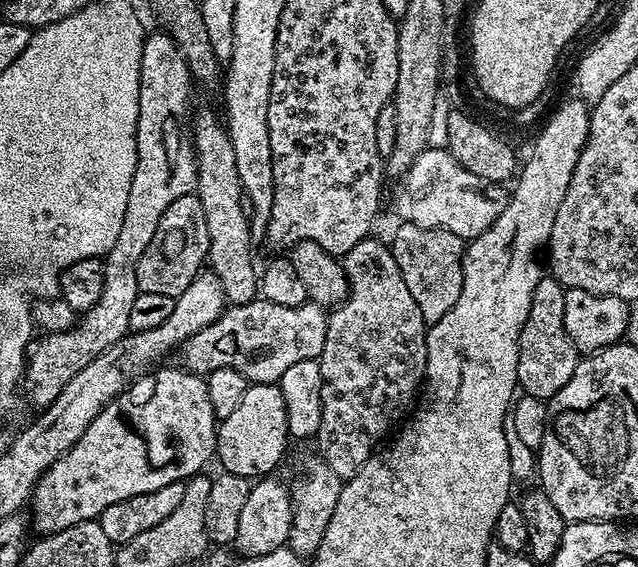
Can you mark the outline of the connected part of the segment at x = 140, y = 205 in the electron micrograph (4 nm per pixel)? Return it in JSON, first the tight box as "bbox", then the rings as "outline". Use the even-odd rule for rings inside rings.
{"bbox":[20,31,198,410],"outline":[[[151,31],[142,44],[142,57],[140,58],[140,114],[136,122],[136,174],[132,174],[132,190],[128,190],[128,207],[124,209],[124,223],[120,225],[120,235],[116,238],[116,243],[113,244],[112,250],[108,250],[102,260],[102,265],[104,266],[104,290],[100,294],[100,300],[89,308],[87,312],[81,313],[77,317],[76,323],[68,330],[64,330],[63,332],[48,332],[39,335],[31,343],[26,353],[26,367],[22,373],[20,388],[24,393],[25,399],[27,396],[35,404],[35,409],[38,410],[47,408],[52,402],[56,402],[60,390],[64,390],[64,386],[68,386],[68,382],[72,382],[72,378],[76,374],[80,374],[80,370],[84,370],[84,366],[88,366],[88,362],[92,362],[92,358],[96,358],[104,350],[108,350],[113,344],[120,342],[128,335],[130,332],[128,317],[132,315],[132,306],[136,303],[136,298],[139,293],[138,283],[136,282],[136,266],[140,262],[140,258],[144,255],[144,250],[148,250],[148,242],[152,242],[152,237],[156,234],[156,226],[160,226],[160,218],[164,218],[164,210],[168,210],[168,206],[172,206],[172,202],[176,202],[176,198],[184,198],[185,196],[191,195],[195,191],[198,183],[198,167],[196,166],[196,158],[194,157],[194,138],[192,135],[192,107],[190,108],[190,84],[192,85],[190,67],[186,65],[186,60],[180,54],[178,44],[175,40],[166,31],[157,31],[154,33]]]}

